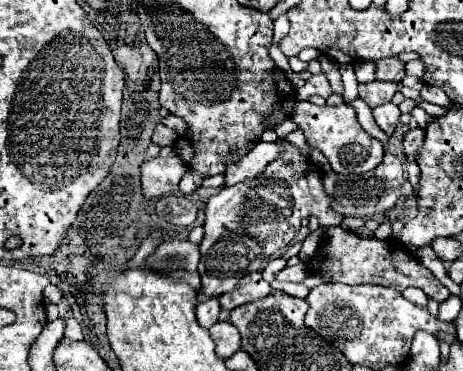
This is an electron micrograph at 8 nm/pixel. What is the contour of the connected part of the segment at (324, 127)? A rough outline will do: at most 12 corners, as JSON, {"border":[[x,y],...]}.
{"border":[[296,102],[292,120],[336,174],[374,170],[382,144],[348,104]]}

